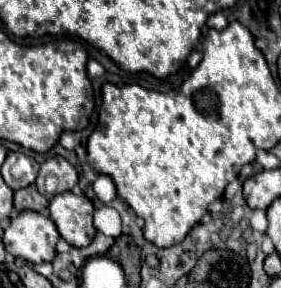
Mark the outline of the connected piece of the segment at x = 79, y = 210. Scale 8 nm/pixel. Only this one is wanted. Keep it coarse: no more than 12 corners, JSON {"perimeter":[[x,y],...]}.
{"perimeter":[[74,192],[50,200],[50,218],[70,246],[88,246],[94,206]]}

